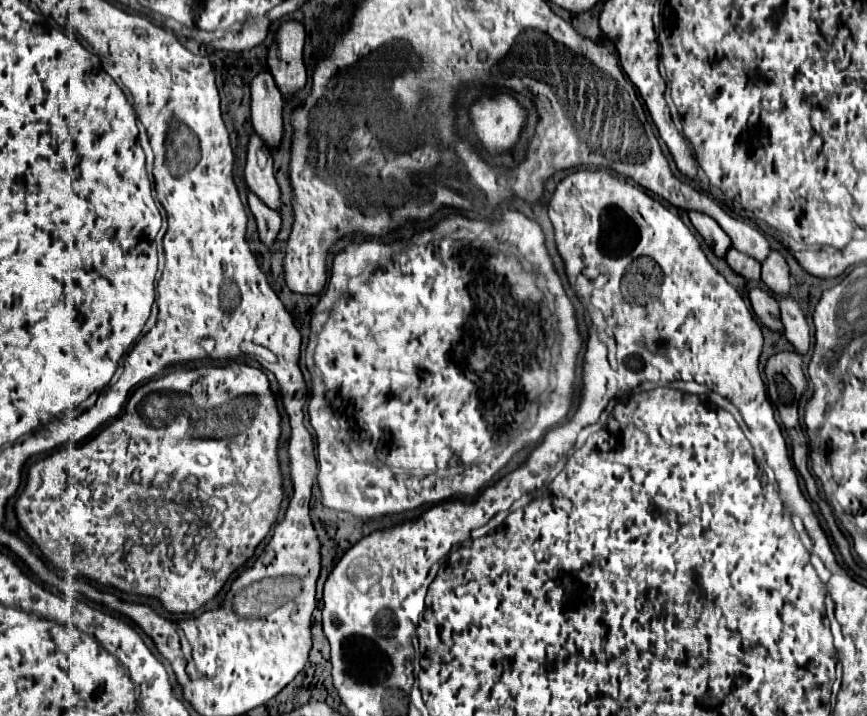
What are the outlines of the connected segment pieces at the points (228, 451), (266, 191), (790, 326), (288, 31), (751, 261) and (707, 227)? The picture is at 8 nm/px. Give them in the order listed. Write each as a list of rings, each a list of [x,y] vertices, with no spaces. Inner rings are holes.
[[[229,362],[227,366],[171,372],[139,386],[125,404],[123,414],[85,444],[61,448],[31,464],[27,484],[15,500],[15,516],[47,562],[63,570],[71,580],[83,576],[125,594],[155,598],[169,614],[193,614],[219,594],[237,568],[253,558],[255,548],[277,522],[283,502],[283,474],[277,456],[279,436],[281,414],[263,370],[245,362]],[[157,474],[169,478],[167,486],[173,482],[179,488],[187,484],[189,478],[195,478],[201,500],[221,498],[227,502],[223,522],[215,536],[209,540],[201,538],[201,542],[191,540],[173,550],[169,550],[167,544],[145,542],[125,548],[127,536],[135,534],[131,526],[135,526],[133,506],[137,506],[137,502],[133,502],[131,496],[149,492]]]
[[[255,132],[249,136],[245,182],[251,192],[257,192],[257,198],[261,198],[261,202],[265,202],[271,210],[281,210],[281,190],[273,176],[273,158]]]
[[[779,298],[781,320],[785,326],[785,338],[793,344],[793,348],[805,356],[809,352],[809,326],[799,304],[793,298]]]
[[[285,22],[279,30],[277,48],[271,48],[267,66],[273,80],[285,100],[291,100],[307,84],[307,72],[303,64],[305,32],[299,22]]]
[[[731,248],[727,252],[727,258],[725,260],[731,266],[731,270],[737,272],[739,276],[743,276],[745,280],[753,280],[753,282],[759,282],[761,280],[761,264],[757,264],[755,258],[751,258],[747,254],[741,254],[735,248]]]
[[[689,212],[689,218],[691,218],[695,230],[697,230],[697,232],[703,236],[703,240],[713,248],[715,256],[717,256],[717,258],[725,258],[725,250],[731,246],[731,240],[729,240],[729,236],[721,230],[721,226],[719,226],[713,218],[709,218],[709,216],[705,216],[705,214],[699,214],[699,212]]]

